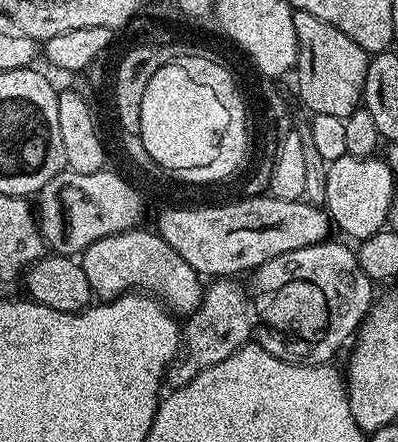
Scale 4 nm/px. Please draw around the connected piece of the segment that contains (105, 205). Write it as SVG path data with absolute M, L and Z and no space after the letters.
M67 168L61 170L50 184L42 187L38 195L40 203L37 201L34 206L45 247L53 254L79 256L94 244L94 240L137 229L141 225L144 206L136 188L115 171L106 175L101 172L83 174Z

